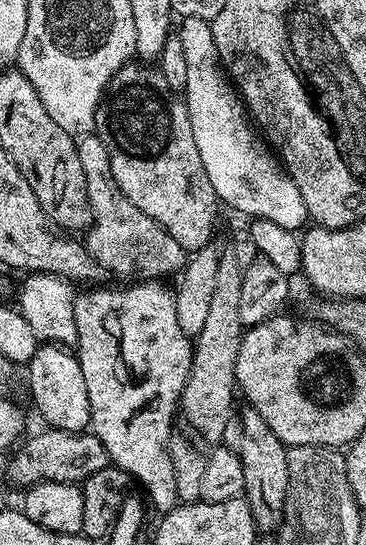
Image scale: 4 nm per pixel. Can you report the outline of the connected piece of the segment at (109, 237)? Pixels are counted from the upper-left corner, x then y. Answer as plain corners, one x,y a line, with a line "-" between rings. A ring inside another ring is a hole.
93,133
77,140
80,166
84,168
86,200
90,203
92,220
84,235
86,251
103,269
103,272
123,275
126,281
162,281
165,275
177,276
188,262
188,253
148,213
136,209
122,190
114,184
112,165
104,141

